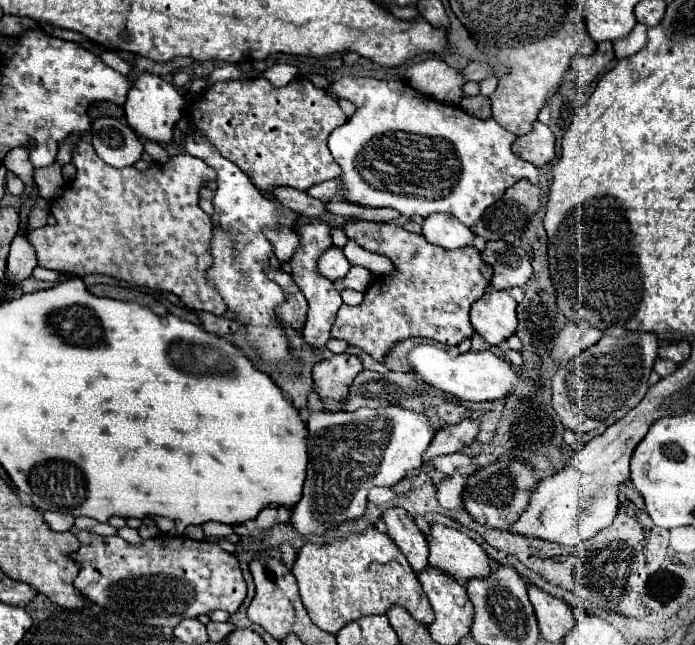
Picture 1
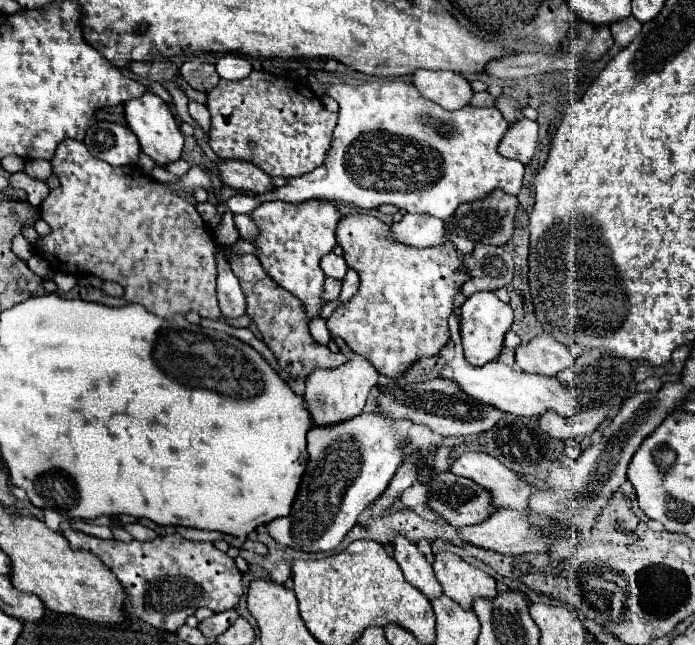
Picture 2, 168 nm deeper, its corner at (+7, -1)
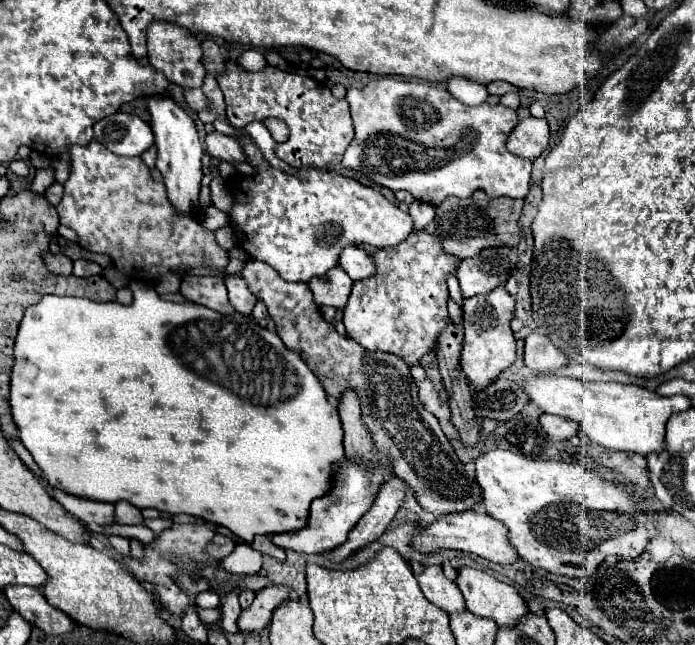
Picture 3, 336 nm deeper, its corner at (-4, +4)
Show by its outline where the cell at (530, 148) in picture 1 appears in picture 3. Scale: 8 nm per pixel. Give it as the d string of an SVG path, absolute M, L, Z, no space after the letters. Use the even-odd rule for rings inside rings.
M528 116L520 120L518 126L510 132L506 146L512 154L534 160L546 150L548 140L550 140L550 132L546 118Z

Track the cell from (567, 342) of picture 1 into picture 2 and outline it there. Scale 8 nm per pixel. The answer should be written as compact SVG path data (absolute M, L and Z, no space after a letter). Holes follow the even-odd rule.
M537 335L515 351L515 365L525 373L545 373L557 375L567 369L573 359L581 353L577 347L565 347L557 343L551 335Z

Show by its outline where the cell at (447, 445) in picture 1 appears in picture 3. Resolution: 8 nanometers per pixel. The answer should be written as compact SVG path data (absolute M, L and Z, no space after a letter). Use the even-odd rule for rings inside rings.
M394 476L388 484L384 484L380 488L372 508L360 518L360 522L348 534L348 540L340 548L332 550L332 554L328 554L328 558L340 562L340 560L348 558L352 552L364 548L364 544L376 540L388 528L394 514L402 506L406 490L408 490L408 484L398 476Z

